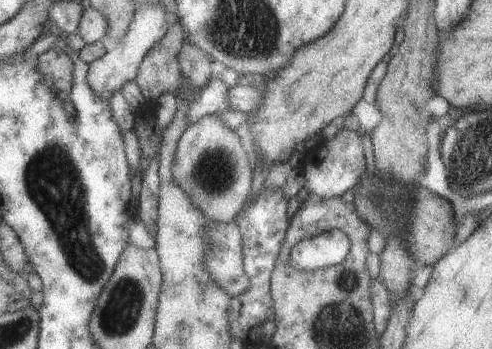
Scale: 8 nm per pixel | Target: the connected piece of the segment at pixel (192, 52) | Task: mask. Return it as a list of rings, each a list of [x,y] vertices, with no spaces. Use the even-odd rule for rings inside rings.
[[[186,41],[183,49],[180,49],[178,60],[183,73],[190,79],[189,88],[180,88],[179,92],[183,92],[189,99],[193,100],[194,89],[205,89],[206,85],[211,81],[213,73],[212,55],[200,49],[193,42]]]

